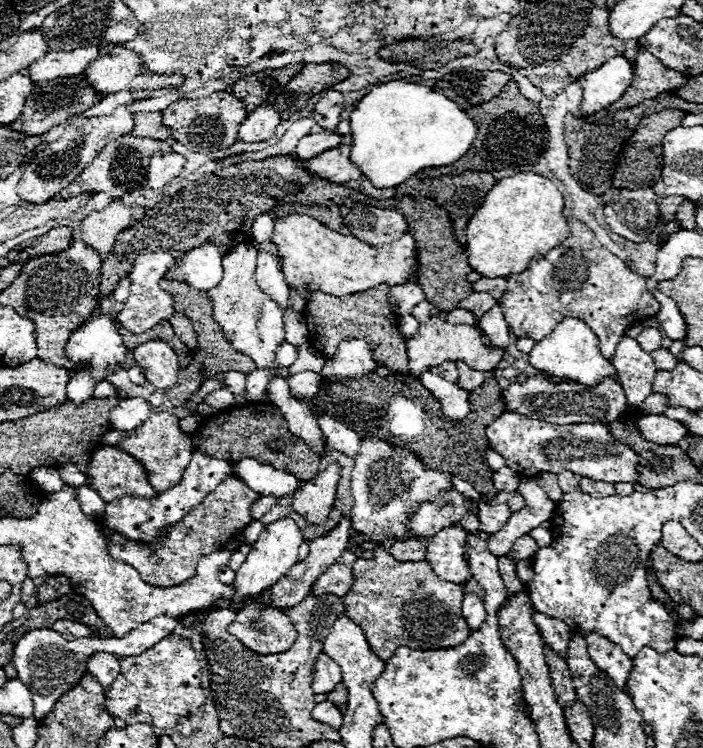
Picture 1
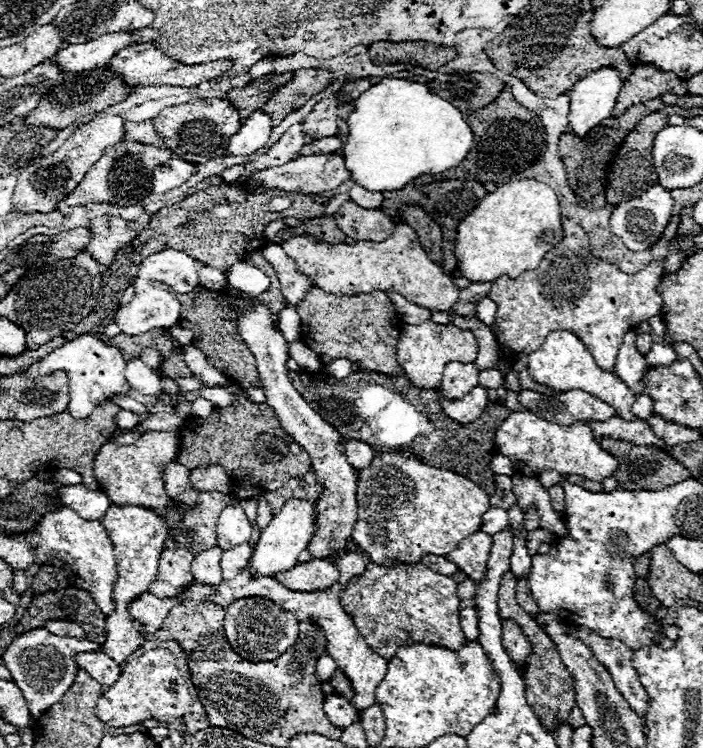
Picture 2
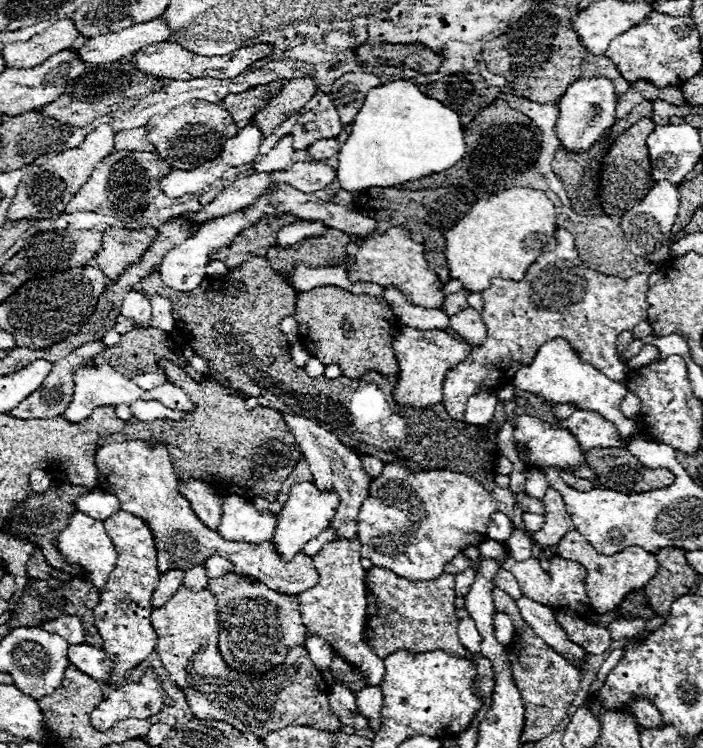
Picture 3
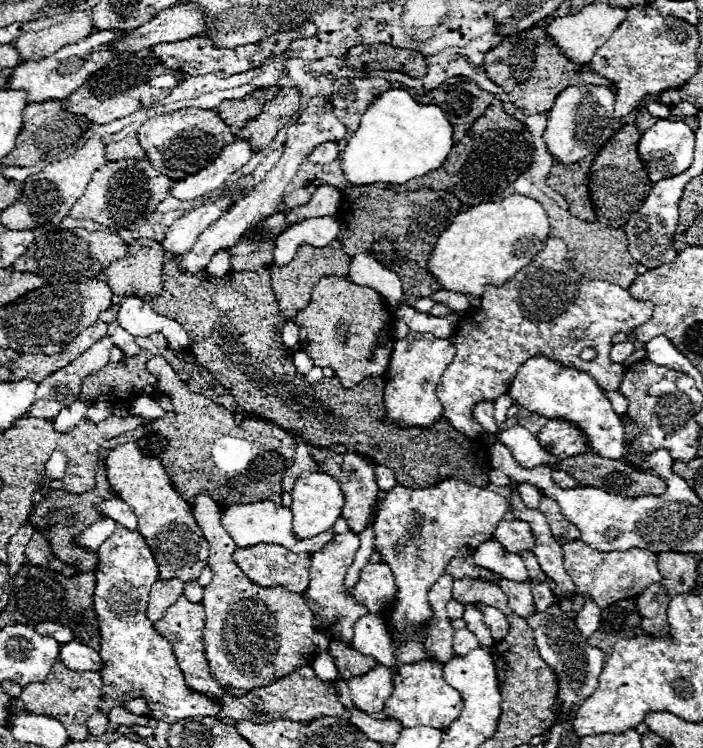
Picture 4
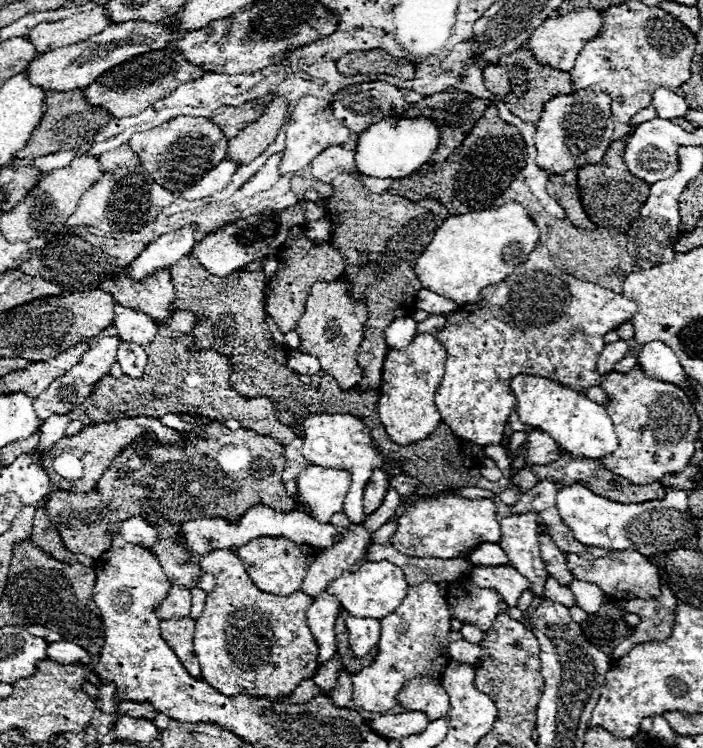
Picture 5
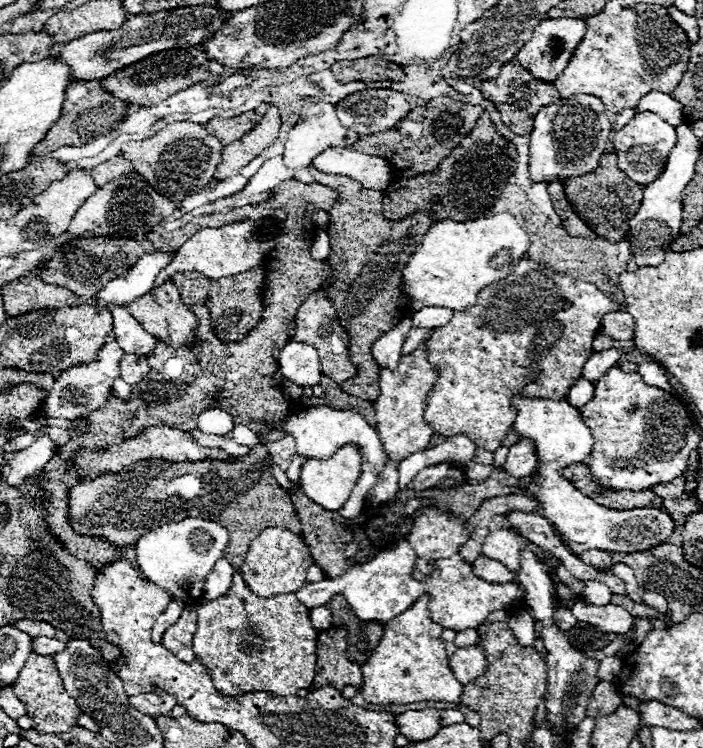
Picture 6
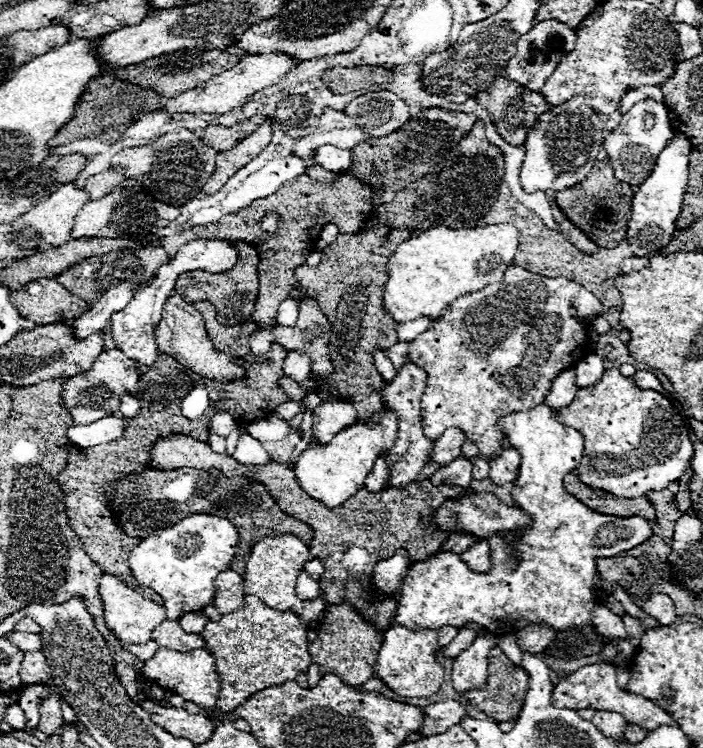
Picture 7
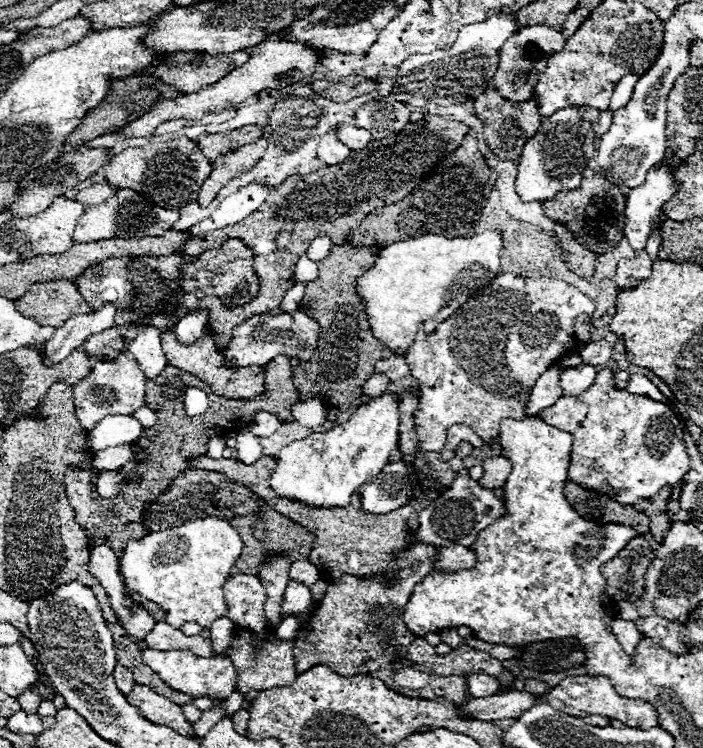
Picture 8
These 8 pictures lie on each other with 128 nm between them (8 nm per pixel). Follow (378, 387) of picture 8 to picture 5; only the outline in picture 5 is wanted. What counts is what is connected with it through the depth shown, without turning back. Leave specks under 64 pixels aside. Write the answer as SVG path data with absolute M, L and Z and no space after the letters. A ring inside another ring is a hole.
M514 200L480 212L448 216L416 262L416 274L426 288L418 294L416 308L428 314L452 314L460 308L458 304L478 302L484 286L498 284L524 264L530 252L538 246L538 238L540 230L528 216L528 210ZM396 318L388 328L388 348L406 348L416 334L416 322L412 318Z

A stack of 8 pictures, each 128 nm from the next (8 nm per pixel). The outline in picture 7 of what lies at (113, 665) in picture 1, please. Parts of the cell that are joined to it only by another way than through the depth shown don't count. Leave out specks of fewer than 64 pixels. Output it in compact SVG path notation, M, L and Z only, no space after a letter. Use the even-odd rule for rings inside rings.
M8 632L8 640L12 640L22 652L36 652L42 648L40 634L30 634L30 632Z

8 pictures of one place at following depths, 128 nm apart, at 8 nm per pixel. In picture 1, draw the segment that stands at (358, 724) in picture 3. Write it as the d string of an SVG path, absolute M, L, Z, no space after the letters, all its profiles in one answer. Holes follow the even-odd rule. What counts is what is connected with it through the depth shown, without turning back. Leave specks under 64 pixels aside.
M332 702L316 704L312 710L312 718L322 724L328 724L334 730L340 730L340 726L342 726L342 712Z

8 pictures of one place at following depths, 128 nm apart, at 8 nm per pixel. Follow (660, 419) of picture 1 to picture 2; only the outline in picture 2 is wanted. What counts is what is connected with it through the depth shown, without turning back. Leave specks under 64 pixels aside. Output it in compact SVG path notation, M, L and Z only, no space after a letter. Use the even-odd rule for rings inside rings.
M616 416L614 420L606 422L588 422L588 426L596 432L598 440L602 440L602 436L616 436L618 440L632 440L632 444L654 444L660 448L668 448L668 444L660 436L656 436L650 424L642 418L626 422Z

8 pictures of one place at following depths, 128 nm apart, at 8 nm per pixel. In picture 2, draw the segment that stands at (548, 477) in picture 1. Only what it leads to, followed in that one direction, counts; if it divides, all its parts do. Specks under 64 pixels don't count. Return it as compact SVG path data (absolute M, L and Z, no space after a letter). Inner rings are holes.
M550 486L550 488L546 488L546 492L550 494L552 508L558 512L564 512L564 490L560 486Z

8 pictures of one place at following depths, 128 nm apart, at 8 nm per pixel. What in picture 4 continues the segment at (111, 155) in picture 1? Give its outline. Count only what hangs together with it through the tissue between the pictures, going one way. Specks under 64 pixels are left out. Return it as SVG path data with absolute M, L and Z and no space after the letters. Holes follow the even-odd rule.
M116 160L106 162L100 166L84 194L76 200L76 204L70 208L68 216L74 220L94 220L100 224L116 224L120 228L126 228L130 224L144 224L150 214L156 210L156 206L170 194L172 180L158 172L150 160Z

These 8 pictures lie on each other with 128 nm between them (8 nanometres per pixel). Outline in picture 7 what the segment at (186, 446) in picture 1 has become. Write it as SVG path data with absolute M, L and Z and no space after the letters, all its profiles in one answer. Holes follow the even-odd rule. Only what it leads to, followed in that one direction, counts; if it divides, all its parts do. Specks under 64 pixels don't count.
M244 596L238 610L222 614L220 620L208 618L200 636L204 636L204 650L214 656L220 678L220 694L216 708L228 712L258 690L296 680L300 672L308 672L312 656L308 654L308 624L300 620L294 610L272 610L258 596Z

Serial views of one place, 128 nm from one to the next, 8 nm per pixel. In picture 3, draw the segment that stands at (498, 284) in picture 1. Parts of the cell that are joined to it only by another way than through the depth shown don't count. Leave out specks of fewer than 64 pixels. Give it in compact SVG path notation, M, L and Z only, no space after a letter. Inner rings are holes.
M460 290L460 292L456 292L456 294L450 294L448 300L444 302L444 312L452 316L452 314L462 312L464 308L468 308L468 302L466 302L468 294L470 294L470 290Z

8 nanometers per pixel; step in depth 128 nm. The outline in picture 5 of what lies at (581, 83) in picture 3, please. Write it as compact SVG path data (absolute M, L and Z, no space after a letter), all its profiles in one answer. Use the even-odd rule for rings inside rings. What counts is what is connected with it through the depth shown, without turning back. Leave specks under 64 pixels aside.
M576 90L572 94L554 96L544 104L542 116L536 124L536 162L548 174L582 168L584 164L598 164L612 142L612 98L594 90Z

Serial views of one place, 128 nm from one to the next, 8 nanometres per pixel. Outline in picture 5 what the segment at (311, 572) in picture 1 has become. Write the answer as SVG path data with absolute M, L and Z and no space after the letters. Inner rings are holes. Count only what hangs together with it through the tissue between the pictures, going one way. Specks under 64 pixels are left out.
M372 470L372 476L370 476L370 482L368 486L364 488L364 498L362 498L362 504L364 504L364 514L372 514L384 500L388 492L388 478L386 474L380 474L380 470Z

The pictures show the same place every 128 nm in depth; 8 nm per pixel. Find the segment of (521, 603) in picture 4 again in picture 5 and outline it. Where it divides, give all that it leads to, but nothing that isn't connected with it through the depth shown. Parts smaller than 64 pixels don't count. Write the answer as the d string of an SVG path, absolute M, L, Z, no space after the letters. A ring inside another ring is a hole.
M476 566L470 574L470 580L478 588L494 588L500 592L508 606L518 606L520 594L530 588L528 578L512 566Z

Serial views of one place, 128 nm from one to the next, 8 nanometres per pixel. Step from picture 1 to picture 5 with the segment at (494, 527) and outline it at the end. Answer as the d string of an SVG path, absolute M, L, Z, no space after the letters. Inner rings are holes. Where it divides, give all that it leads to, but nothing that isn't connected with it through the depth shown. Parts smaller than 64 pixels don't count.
M528 510L522 514L512 514L500 520L500 546L506 552L510 564L530 580L530 590L536 596L544 596L544 576L548 576L540 546L538 546L538 514Z

